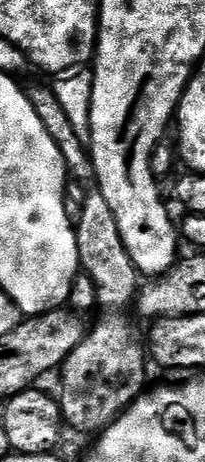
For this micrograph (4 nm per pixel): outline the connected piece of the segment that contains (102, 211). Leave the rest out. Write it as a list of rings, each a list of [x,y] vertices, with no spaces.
[[[49,84],[28,87],[26,92],[36,109],[37,117],[48,130],[48,135],[56,141],[57,148],[64,157],[69,176],[86,189],[85,199],[82,202],[82,215],[78,224],[75,224],[79,266],[86,275],[92,277],[93,284],[96,285],[99,306],[112,311],[122,309],[135,300],[140,286],[140,273],[135,269],[134,262],[124,248],[116,217],[113,216],[108,201],[97,187],[95,167],[90,159],[89,150],[83,138],[81,141],[79,130],[72,125],[71,119],[61,108],[60,101],[56,99],[53,88]]]

